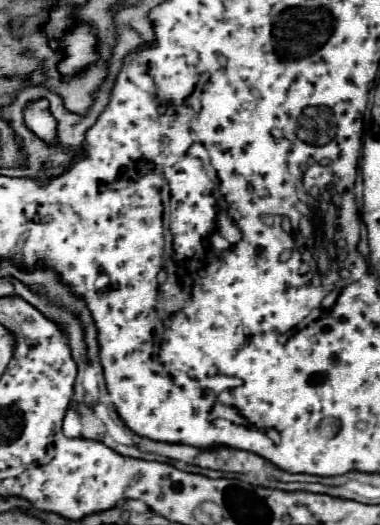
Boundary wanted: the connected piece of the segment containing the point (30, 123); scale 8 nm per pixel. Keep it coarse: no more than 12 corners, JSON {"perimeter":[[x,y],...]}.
{"perimeter":[[45,97],[23,109],[25,127],[43,143],[57,145],[57,121]]}

